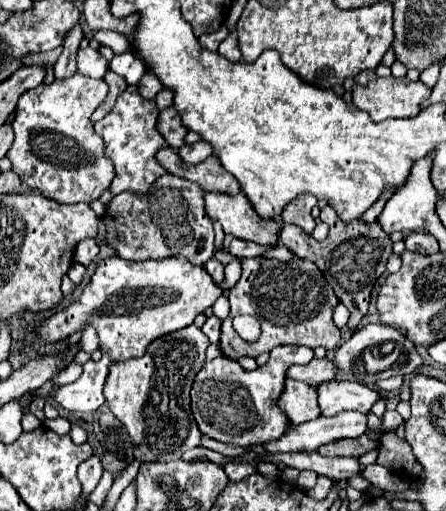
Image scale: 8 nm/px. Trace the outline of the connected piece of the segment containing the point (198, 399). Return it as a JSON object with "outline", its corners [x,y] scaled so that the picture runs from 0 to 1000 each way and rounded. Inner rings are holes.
{"outline":[[[623,677],[605,689],[605,705],[556,728],[529,705],[507,697],[489,697],[457,712],[457,720],[439,732],[430,751],[430,791],[426,802],[444,838],[457,853],[525,869],[525,873],[561,873],[587,869],[596,861],[619,861],[632,853],[632,841],[646,838],[646,818],[619,795],[619,783],[637,759],[641,720],[655,712],[686,712],[704,697],[700,681],[686,677]]]}

